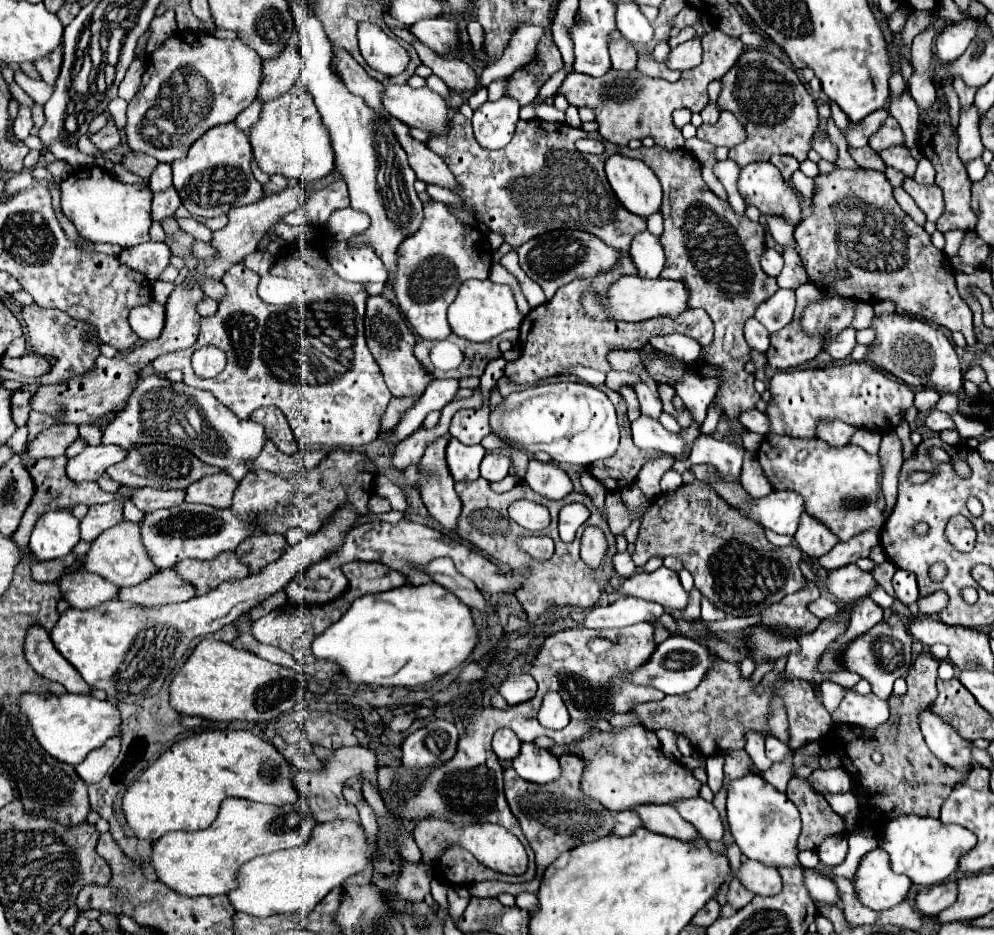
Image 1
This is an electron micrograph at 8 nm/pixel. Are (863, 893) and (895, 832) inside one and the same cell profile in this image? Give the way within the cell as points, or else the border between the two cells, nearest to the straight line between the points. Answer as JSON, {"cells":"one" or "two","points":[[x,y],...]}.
{"cells":"two","points":[[879,847],[882,847],[882,850],[885,850],[890,855],[891,867],[894,869],[894,872],[909,876],[914,881],[916,887]]}

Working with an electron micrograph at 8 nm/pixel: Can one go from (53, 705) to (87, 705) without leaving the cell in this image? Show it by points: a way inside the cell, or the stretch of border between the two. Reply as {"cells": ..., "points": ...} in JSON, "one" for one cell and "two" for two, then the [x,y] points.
{"cells":"one","points":[[69,712]]}

